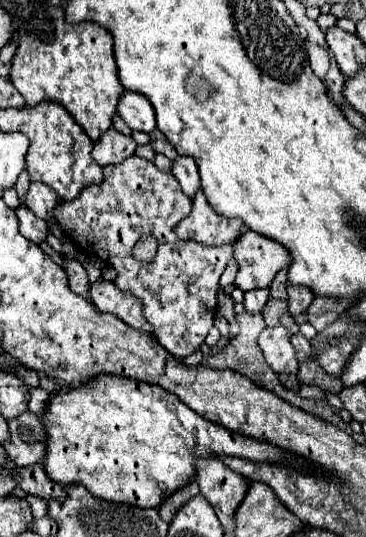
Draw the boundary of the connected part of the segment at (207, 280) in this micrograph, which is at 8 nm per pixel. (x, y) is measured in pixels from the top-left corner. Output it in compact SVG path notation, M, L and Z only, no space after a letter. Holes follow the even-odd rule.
M132 155L124 159L124 163L104 167L104 181L100 185L84 187L82 193L72 201L58 201L54 211L56 221L70 241L74 241L82 251L98 255L118 271L114 283L122 291L128 291L136 299L140 299L144 317L152 325L156 341L176 359L184 359L186 355L194 353L214 325L216 293L220 289L218 281L226 269L226 263L232 259L232 245L206 247L194 241L180 241L174 235L174 225L190 213L190 207L192 201L180 191L180 183L172 173L164 173L152 161ZM144 235L152 235L154 239L158 239L158 253L150 263L142 263L132 255L136 241L140 241L140 237Z

